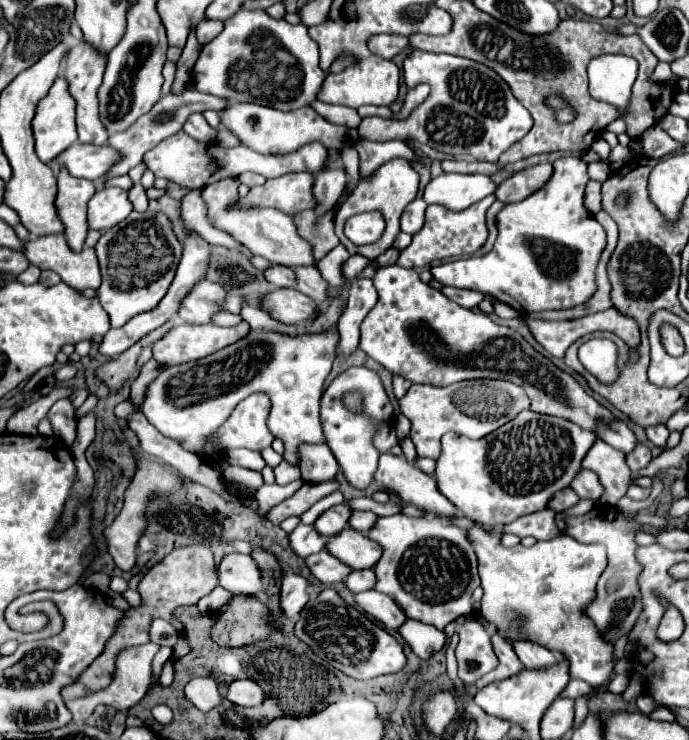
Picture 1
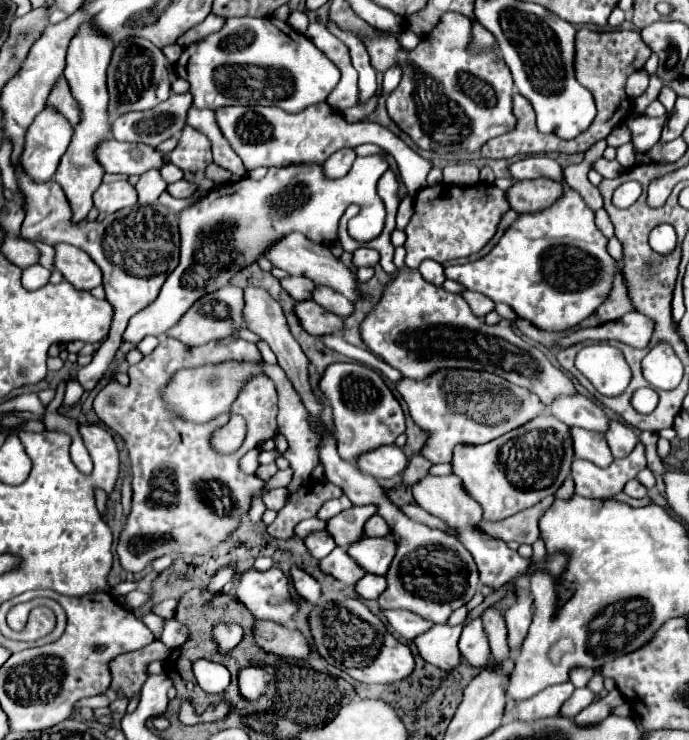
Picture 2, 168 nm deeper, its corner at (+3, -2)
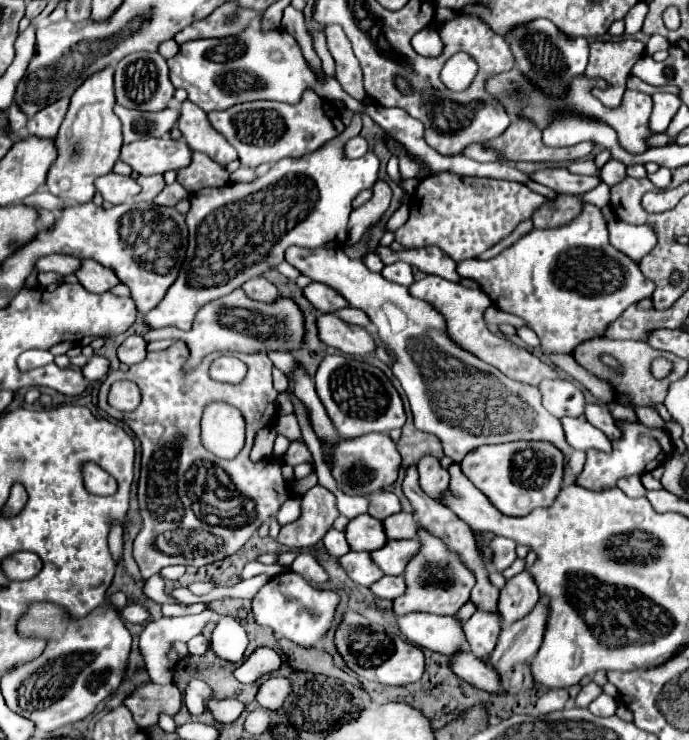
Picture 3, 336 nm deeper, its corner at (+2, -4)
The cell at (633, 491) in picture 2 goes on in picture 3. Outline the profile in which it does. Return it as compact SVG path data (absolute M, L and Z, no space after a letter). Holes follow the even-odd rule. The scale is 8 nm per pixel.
M635 474L635 476L627 476L627 478L621 478L617 482L617 488L621 488L629 498L641 498L647 494L647 490L643 488L641 484L641 478Z

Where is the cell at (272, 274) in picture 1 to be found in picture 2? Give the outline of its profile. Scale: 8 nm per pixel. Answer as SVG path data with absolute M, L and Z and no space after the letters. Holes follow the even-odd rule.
M286 276L280 280L280 284L294 300L308 300L308 294L312 294L312 286L314 286L312 280L300 276Z

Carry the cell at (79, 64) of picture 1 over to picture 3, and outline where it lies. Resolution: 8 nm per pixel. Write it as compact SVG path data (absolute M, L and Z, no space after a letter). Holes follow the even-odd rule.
M61 98L35 116L29 118L27 122L27 132L37 138L53 138L57 136L57 128L61 126L61 120L65 118L65 112L69 108L69 98Z

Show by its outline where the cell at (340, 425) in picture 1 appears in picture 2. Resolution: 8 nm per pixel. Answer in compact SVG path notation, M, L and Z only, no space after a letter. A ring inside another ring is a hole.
M358 362L330 364L320 378L320 390L334 408L336 444L342 460L356 464L358 458L370 450L392 444L404 432L404 412L390 388L372 368Z

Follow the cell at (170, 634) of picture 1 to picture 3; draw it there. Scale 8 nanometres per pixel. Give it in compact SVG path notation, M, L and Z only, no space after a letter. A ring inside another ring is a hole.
M195 636L189 640L189 654L205 654L209 650L209 640L205 636Z

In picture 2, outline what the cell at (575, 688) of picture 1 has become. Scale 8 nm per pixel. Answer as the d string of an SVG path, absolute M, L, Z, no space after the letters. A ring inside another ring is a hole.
M564 682L558 686L550 686L548 690L542 690L540 694L524 700L518 704L516 718L522 722L536 722L542 718L556 716L564 700L568 700L574 692L572 682Z

